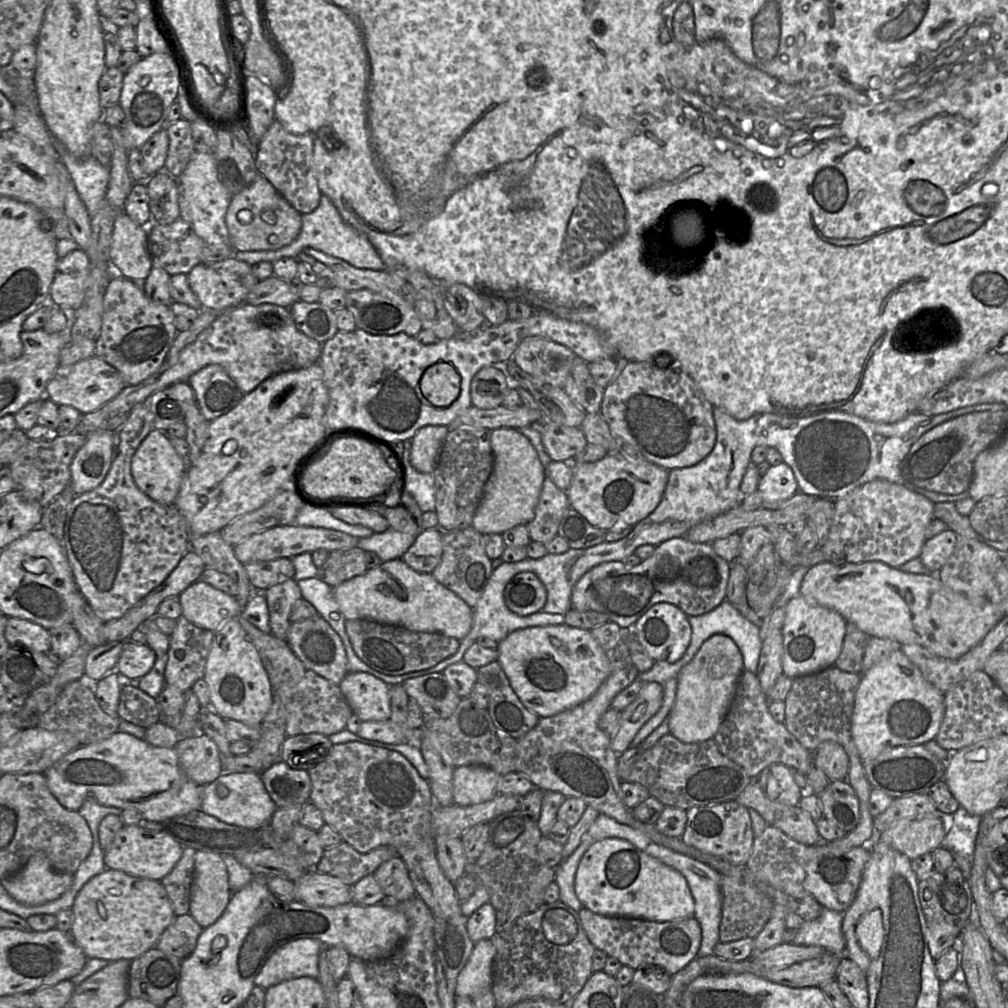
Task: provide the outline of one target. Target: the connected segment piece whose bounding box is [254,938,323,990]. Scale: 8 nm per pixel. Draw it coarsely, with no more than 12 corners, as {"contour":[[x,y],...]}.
{"contour":[[292,940],[276,949],[254,979],[268,989],[282,981],[318,978],[323,944]]}

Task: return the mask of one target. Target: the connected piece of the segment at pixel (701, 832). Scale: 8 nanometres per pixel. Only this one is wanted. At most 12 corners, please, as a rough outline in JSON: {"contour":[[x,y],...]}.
{"contour":[[735,799],[688,810],[683,842],[744,866],[754,835]]}

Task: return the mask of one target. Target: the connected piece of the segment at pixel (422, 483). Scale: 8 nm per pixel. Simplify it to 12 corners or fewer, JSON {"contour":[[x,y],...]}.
{"contour":[[411,439],[403,442],[406,491],[423,513],[435,511],[433,473],[410,463]]}

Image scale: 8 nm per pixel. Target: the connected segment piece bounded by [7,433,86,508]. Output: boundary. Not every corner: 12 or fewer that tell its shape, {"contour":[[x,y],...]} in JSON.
{"contour":[[86,434],[28,440],[7,465],[47,507],[69,485]]}

